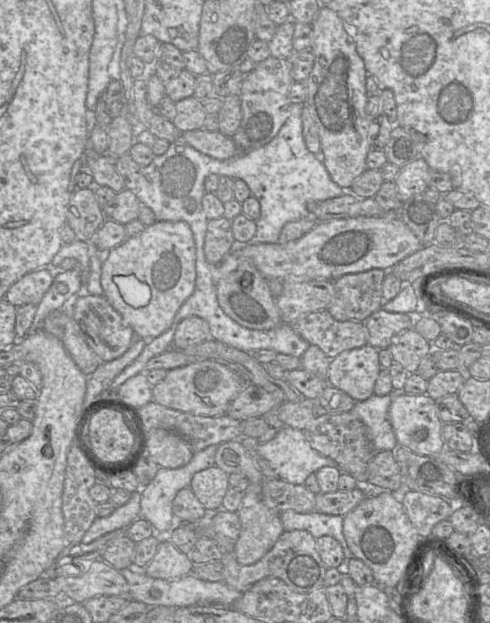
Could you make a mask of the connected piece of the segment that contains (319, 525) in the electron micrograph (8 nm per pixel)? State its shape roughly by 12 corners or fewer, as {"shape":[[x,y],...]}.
{"shape":[[317,511],[279,513],[284,531],[332,536],[346,559],[354,557],[343,533],[343,516]]}

